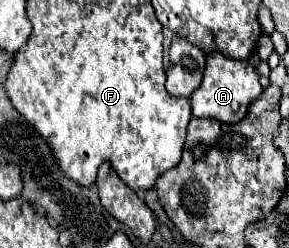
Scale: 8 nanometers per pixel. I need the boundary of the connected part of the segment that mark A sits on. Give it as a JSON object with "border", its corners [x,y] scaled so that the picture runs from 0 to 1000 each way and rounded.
{"border":[[[730,210],[716,226],[716,266],[702,290],[696,347],[668,371],[661,444],[682,476],[737,476],[779,500],[810,500],[834,488],[855,460],[862,419],[903,379],[896,306],[875,282],[875,266],[848,242],[785,242],[765,210]]]}

